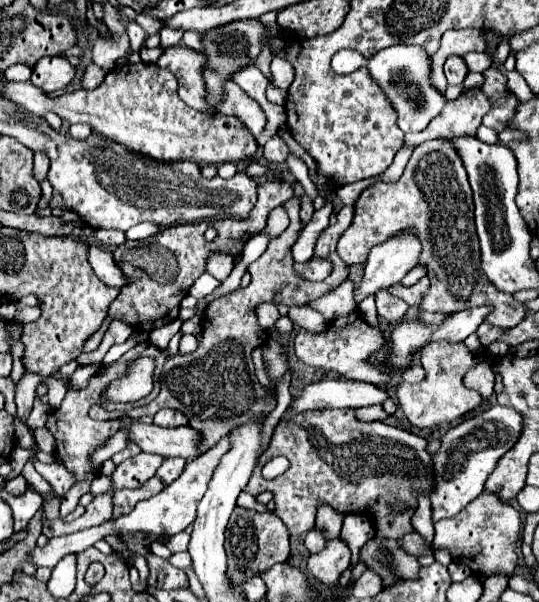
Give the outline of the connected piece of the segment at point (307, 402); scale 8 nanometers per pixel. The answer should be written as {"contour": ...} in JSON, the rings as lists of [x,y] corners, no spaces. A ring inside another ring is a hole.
{"contour":[[[322,379],[310,383],[302,393],[292,399],[284,417],[292,419],[308,409],[356,409],[368,405],[380,405],[388,399],[388,393],[376,385],[350,381],[350,379]]]}

